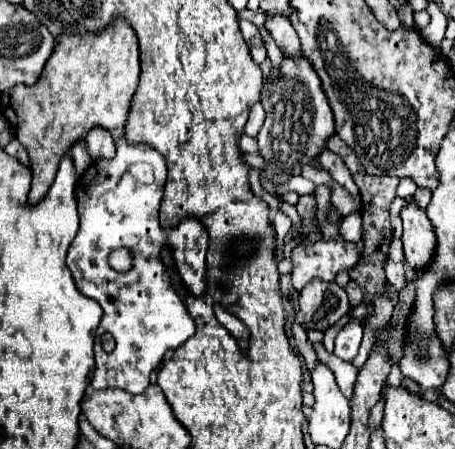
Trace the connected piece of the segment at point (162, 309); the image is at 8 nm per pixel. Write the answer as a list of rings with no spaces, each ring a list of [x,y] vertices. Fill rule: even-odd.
[[[123,133],[117,135],[115,147],[117,147],[115,157],[97,159],[95,163],[91,161],[91,165],[87,167],[87,171],[83,173],[79,181],[81,185],[77,185],[75,193],[79,201],[81,227],[69,247],[67,267],[73,273],[73,281],[79,293],[83,293],[85,297],[91,297],[103,309],[103,319],[97,329],[97,341],[95,341],[95,373],[91,377],[91,387],[93,389],[123,389],[137,395],[149,387],[149,373],[159,365],[165,351],[177,349],[183,341],[187,341],[195,333],[195,321],[185,309],[185,303],[175,291],[175,287],[169,285],[169,271],[161,259],[161,251],[163,247],[169,247],[172,250],[179,280],[189,291],[189,295],[203,295],[207,289],[205,255],[207,255],[209,235],[205,233],[205,227],[195,217],[185,217],[177,227],[163,229],[159,225],[159,201],[163,197],[163,187],[165,187],[165,159],[147,145],[129,145]],[[117,247],[127,247],[135,255],[133,271],[115,273],[109,267],[107,255]],[[103,333],[111,333],[115,337],[117,347],[113,353],[101,351],[99,337]]]

